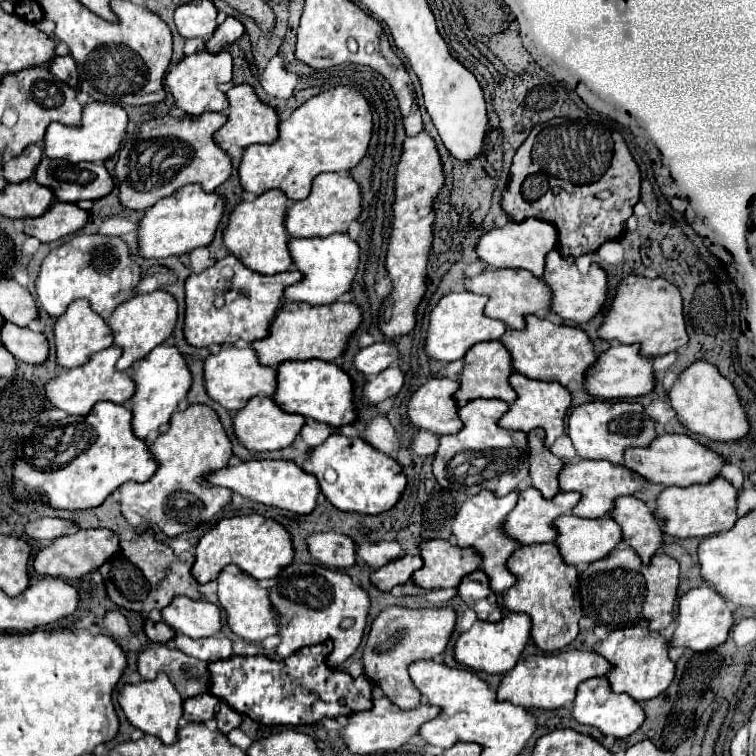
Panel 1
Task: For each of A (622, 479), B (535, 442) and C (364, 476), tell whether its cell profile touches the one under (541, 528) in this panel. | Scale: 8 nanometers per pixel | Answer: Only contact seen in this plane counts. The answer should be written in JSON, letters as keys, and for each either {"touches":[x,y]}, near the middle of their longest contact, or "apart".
{"A":{"touches":[578,499]},"B":{"touches":[542,495]},"C":"apart"}

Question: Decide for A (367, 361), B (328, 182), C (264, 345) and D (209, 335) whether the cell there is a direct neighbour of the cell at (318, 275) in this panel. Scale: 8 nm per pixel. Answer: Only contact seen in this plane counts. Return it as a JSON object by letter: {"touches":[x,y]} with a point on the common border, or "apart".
{"A":"apart","B":{"touches":[318,236]},"C":{"touches":[311,304]},"D":{"touches":[292,284]}}

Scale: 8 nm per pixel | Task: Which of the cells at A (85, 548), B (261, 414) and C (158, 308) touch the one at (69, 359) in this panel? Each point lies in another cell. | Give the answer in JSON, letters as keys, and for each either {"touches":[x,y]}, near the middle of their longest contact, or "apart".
{"A":"apart","B":"apart","C":{"touches":[110,331]}}

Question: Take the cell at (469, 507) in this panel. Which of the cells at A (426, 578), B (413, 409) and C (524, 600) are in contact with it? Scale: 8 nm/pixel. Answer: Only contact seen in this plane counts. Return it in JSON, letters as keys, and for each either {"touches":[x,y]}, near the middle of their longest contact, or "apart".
{"A":{"touches":[469,547]},"B":"apart","C":{"touches":[510,572]}}

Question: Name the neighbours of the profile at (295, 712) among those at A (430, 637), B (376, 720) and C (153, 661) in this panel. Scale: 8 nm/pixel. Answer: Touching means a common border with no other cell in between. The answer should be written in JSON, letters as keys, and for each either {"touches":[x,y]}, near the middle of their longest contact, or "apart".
{"A":{"touches":[369,680]},"B":{"touches":[363,710]},"C":{"touches":[209,677]}}

